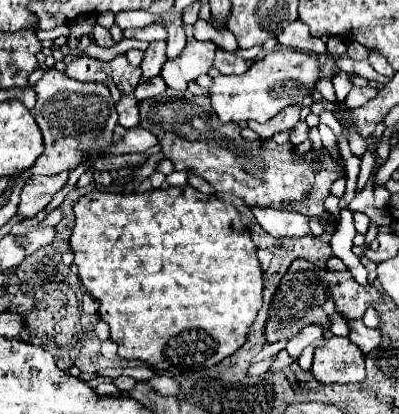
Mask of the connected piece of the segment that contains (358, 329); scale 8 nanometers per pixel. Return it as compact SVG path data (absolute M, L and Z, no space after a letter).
M351 321L349 327L351 327L349 339L355 341L355 345L359 345L359 349L363 353L371 353L381 343L381 329L379 327L377 329L365 327L363 321Z

